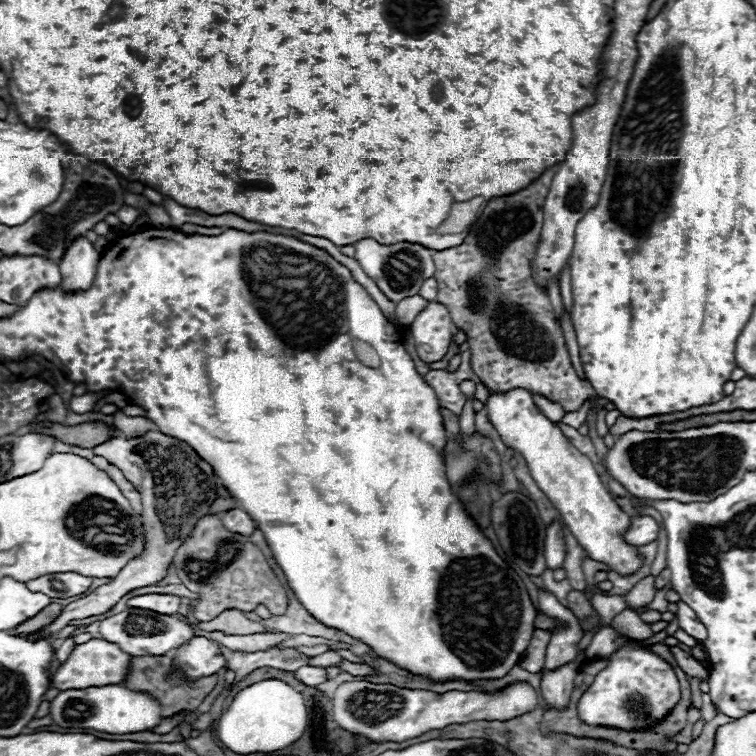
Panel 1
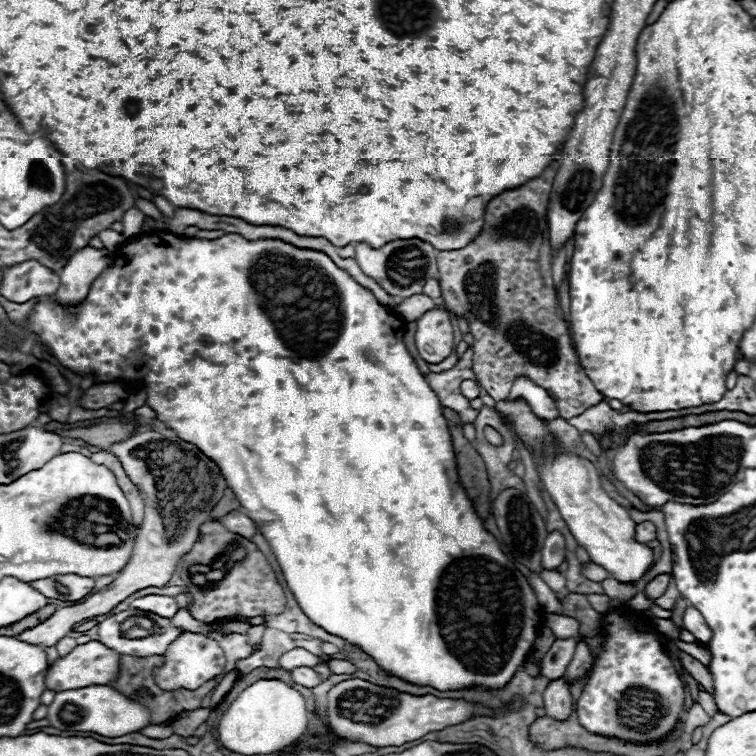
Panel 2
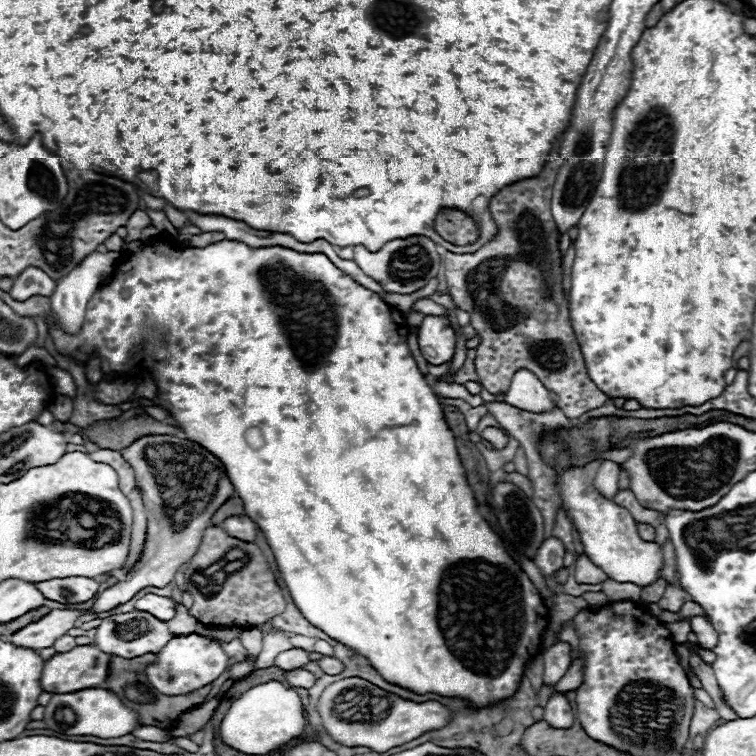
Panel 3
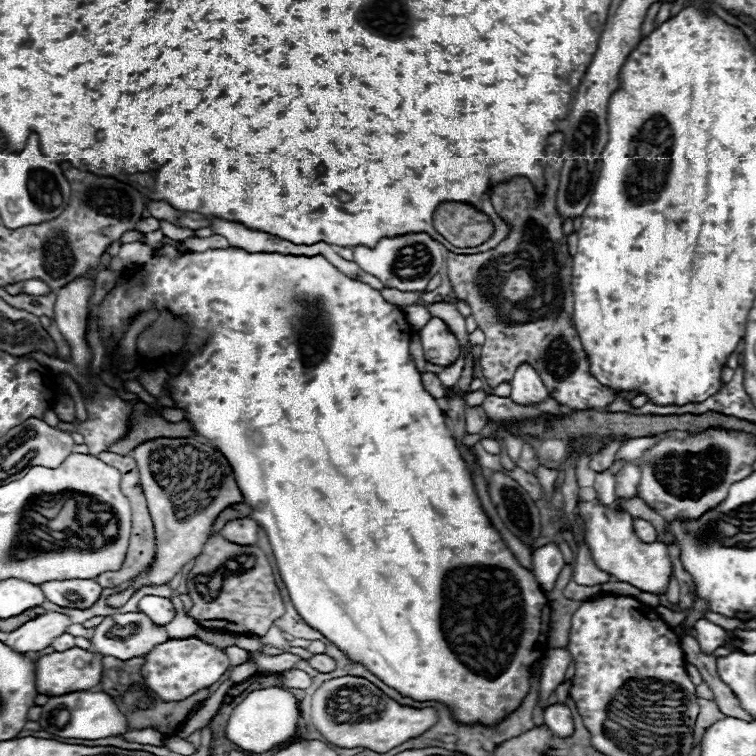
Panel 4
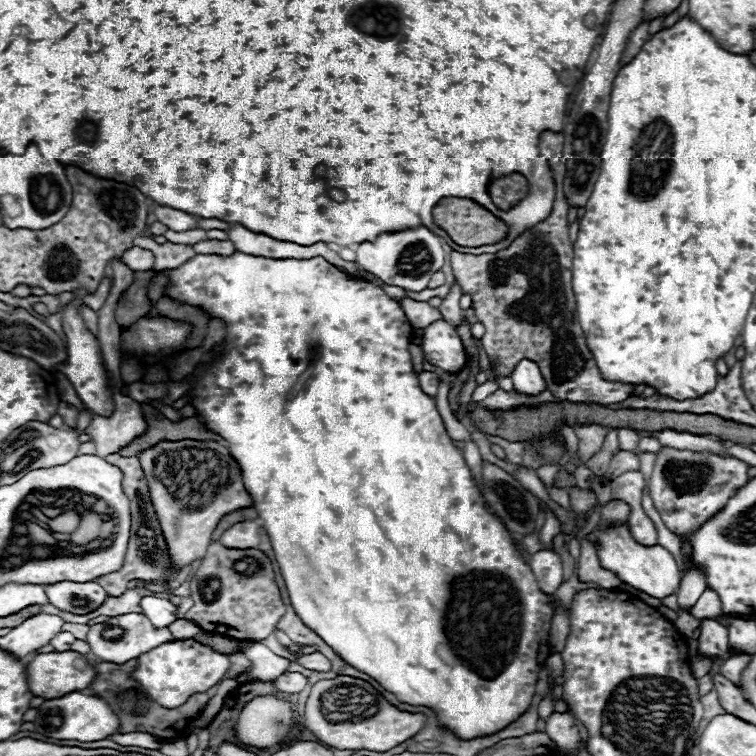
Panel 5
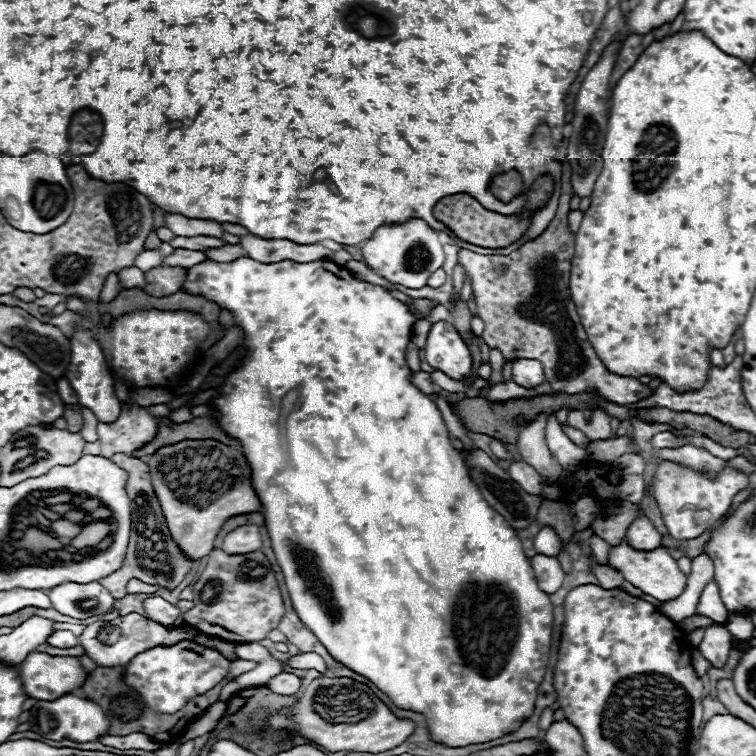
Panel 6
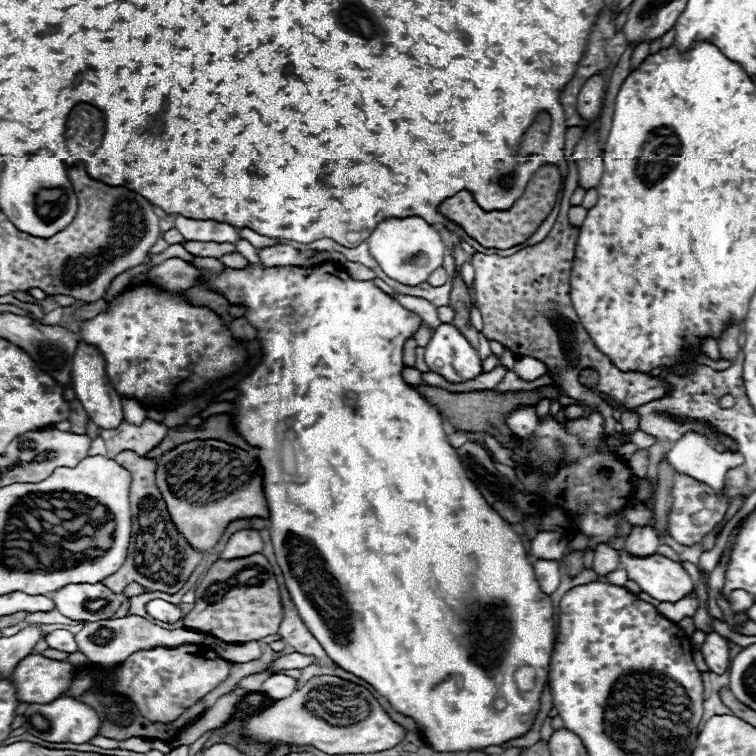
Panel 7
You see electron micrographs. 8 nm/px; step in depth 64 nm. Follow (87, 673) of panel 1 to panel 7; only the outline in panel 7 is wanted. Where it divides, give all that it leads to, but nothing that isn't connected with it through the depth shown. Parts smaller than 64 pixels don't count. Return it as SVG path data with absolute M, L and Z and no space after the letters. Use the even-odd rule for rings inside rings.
M30 654L14 668L10 680L16 686L18 702L52 702L68 690L74 672L76 666L68 662Z

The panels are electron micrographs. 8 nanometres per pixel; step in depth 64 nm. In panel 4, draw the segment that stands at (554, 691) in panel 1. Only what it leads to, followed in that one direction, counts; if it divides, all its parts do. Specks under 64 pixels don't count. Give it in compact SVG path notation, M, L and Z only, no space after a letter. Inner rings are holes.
M552 704L546 712L544 712L544 722L546 726L552 730L552 734L560 736L560 738L568 738L574 734L574 720L572 720L572 712L570 708L562 706L562 704Z

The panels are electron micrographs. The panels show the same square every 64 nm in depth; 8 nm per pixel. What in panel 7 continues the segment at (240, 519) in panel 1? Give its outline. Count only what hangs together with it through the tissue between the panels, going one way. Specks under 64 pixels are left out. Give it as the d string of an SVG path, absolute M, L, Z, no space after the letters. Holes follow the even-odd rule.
M240 530L228 540L228 544L220 556L224 560L234 560L234 558L246 558L246 556L252 556L258 552L262 552L260 532L258 530Z

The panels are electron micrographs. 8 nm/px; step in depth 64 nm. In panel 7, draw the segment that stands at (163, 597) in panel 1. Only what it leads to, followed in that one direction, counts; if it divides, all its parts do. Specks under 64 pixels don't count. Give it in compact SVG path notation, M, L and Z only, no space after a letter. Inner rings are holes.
M152 600L152 602L146 604L146 610L148 610L148 614L150 614L152 618L162 620L162 622L166 622L166 624L174 624L174 622L178 622L178 620L182 618L180 608L178 608L176 604L166 602L166 600Z

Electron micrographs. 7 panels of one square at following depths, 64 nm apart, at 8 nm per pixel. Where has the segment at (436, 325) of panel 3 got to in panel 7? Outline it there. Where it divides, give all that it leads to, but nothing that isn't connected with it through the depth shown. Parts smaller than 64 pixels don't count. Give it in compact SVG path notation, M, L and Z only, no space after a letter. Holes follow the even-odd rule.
M442 324L434 332L426 346L424 360L430 372L440 374L452 384L468 382L484 374L478 352L452 324Z

